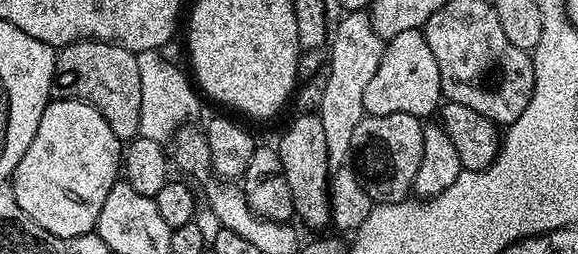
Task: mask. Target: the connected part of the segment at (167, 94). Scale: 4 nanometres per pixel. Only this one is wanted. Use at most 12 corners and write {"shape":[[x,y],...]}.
{"shape":[[138,52],[140,135],[169,139],[200,110],[181,64]]}

